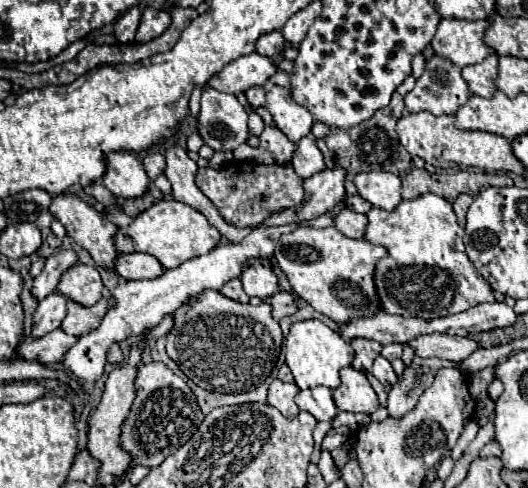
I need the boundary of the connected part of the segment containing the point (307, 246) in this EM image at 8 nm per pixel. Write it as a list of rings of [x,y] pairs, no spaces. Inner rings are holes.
[[[297,228],[281,236],[275,260],[287,276],[293,292],[337,324],[347,324],[351,318],[375,316],[381,312],[381,302],[375,288],[375,264],[387,256],[387,248],[367,240],[343,236],[331,228]]]

